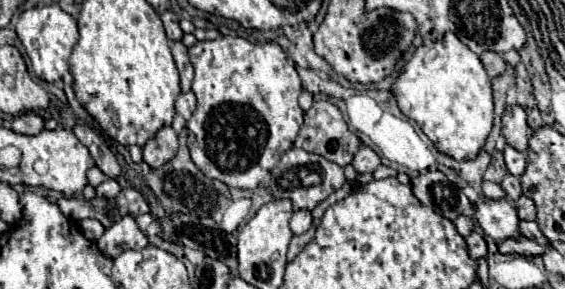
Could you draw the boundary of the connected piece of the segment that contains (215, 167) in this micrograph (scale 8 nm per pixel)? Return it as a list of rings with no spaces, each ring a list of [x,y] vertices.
[[[220,36],[216,40],[208,40],[208,42],[198,42],[196,46],[192,46],[190,50],[190,62],[194,66],[194,82],[192,82],[192,92],[196,94],[198,98],[198,106],[196,106],[196,112],[192,114],[192,118],[188,120],[188,148],[190,148],[190,154],[192,154],[192,160],[194,164],[208,176],[208,178],[216,178],[220,182],[224,182],[226,186],[230,188],[258,188],[260,182],[270,174],[270,170],[280,162],[280,156],[290,150],[294,146],[294,138],[298,136],[300,132],[300,126],[302,126],[302,118],[304,118],[304,112],[302,108],[298,106],[298,96],[302,92],[302,86],[300,86],[300,78],[298,78],[298,72],[294,68],[292,62],[288,62],[286,54],[282,52],[282,48],[274,42],[268,42],[268,44],[252,44],[244,38],[232,38],[232,36]]]

